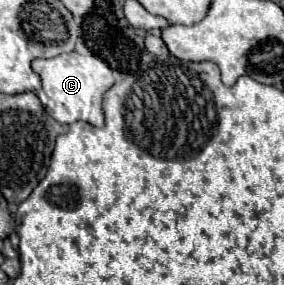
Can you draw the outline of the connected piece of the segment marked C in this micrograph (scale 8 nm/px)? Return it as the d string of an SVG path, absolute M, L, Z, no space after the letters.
M82 29L73 52L59 54L47 60L33 60L33 70L39 74L43 82L41 88L47 96L47 102L43 106L49 116L53 116L61 124L73 124L77 120L83 120L93 126L103 126L101 100L103 94L115 84L115 78L113 70L87 48Z

